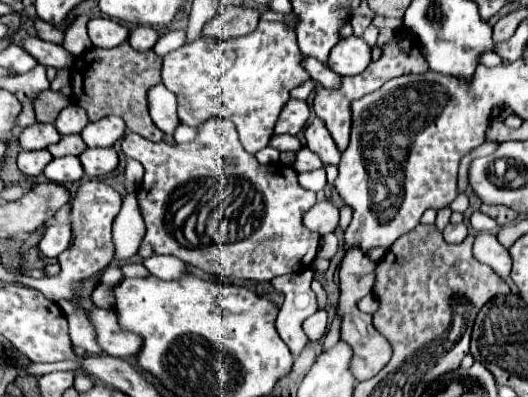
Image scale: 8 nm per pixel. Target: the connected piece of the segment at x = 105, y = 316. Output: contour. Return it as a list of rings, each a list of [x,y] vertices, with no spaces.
[[[93,309],[89,311],[89,319],[93,321],[97,331],[97,341],[107,355],[127,359],[135,357],[137,349],[141,349],[141,335],[133,335],[131,331],[121,331],[115,311]]]

